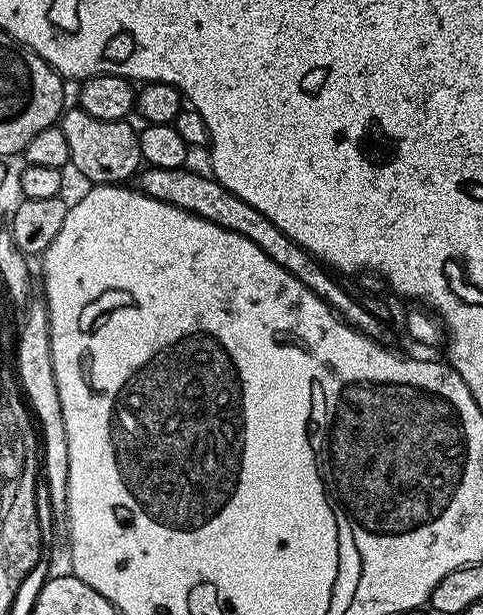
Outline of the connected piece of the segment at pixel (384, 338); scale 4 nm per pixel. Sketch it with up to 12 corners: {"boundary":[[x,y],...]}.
{"boundary":[[151,165],[140,189],[260,247],[347,325],[389,342],[323,262],[252,203],[190,167]]}

